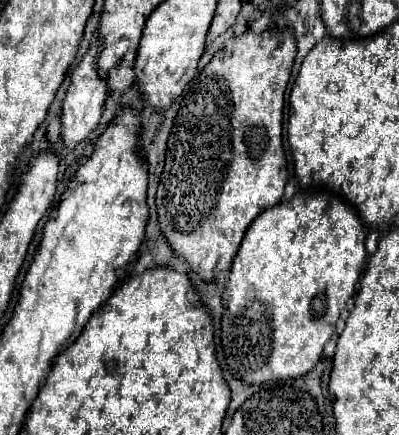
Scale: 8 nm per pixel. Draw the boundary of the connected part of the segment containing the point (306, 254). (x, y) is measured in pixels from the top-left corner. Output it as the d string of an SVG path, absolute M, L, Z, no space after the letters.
M314 192L314 194L302 194L302 196L292 196L290 202L280 202L274 208L266 208L246 230L246 236L240 244L240 250L236 254L236 258L232 260L232 268L230 268L230 276L228 276L228 284L222 296L224 302L224 316L222 316L222 348L224 348L224 358L226 364L232 368L234 376L248 382L248 384L262 384L268 380L288 380L288 378L298 378L308 374L320 360L320 354L324 350L324 344L328 342L328 338L334 334L336 330L336 322L340 312L346 308L348 298L354 294L356 290L356 282L360 276L360 266L366 260L366 248L364 248L364 240L366 240L366 226L362 224L358 212L340 196L332 194L332 192Z

